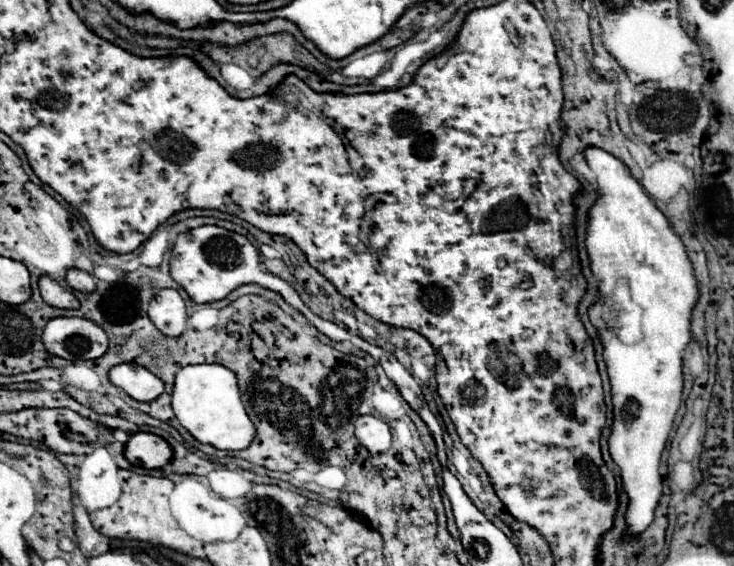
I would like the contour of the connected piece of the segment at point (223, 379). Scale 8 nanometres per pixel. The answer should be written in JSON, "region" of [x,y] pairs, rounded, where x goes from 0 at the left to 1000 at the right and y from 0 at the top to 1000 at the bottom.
{"region":[[[255,645],[238,666],[236,730],[244,747],[271,779],[296,793],[337,793],[347,776],[347,751],[328,712],[320,659],[304,645]]]}

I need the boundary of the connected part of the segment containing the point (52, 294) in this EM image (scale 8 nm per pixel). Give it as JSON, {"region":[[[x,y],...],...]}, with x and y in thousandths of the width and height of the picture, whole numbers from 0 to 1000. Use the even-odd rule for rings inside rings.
{"region":[[[56,489],[53,493],[53,514],[56,525],[61,528],[61,535],[67,535],[69,542],[83,542],[83,546],[108,546],[108,532],[105,525],[86,511],[78,496],[72,496],[69,489]]]}

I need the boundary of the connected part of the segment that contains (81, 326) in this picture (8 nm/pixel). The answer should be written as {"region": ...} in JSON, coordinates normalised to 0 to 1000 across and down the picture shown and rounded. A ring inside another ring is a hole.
{"region":[[[75,560],[61,574],[59,610],[75,631],[116,638],[143,627],[146,592],[132,571],[121,564]]]}

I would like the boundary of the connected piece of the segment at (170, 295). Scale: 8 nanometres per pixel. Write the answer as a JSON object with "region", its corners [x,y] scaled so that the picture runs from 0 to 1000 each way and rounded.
{"region":[[[219,511],[203,535],[203,564],[230,595],[247,595],[255,571],[252,532],[238,511]]]}

